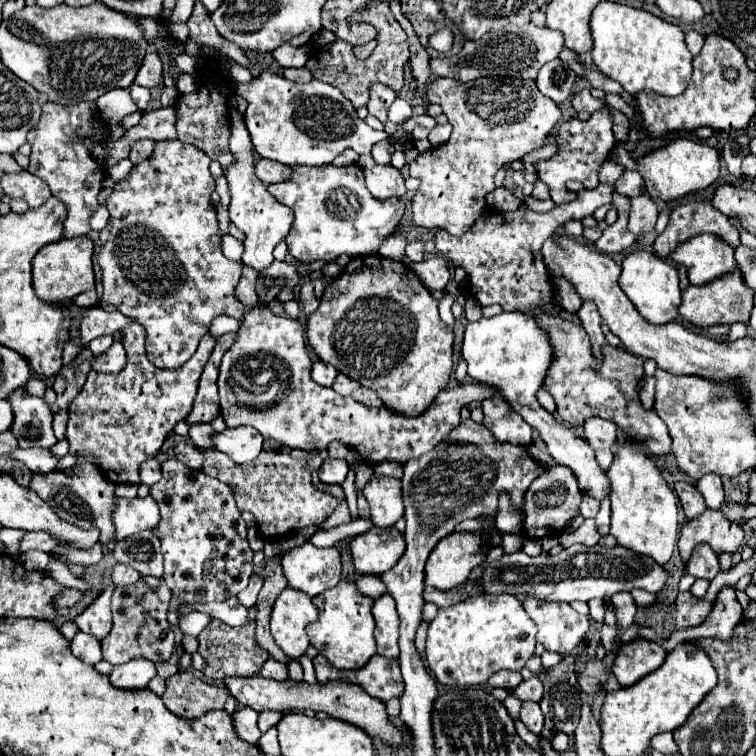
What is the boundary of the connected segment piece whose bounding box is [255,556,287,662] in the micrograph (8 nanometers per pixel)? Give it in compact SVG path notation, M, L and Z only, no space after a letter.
M277 556L269 558L265 562L265 568L263 568L261 576L263 576L263 588L261 588L257 604L255 604L255 608L257 608L257 616L255 616L257 634L255 634L255 640L259 642L259 646L267 648L271 658L277 658L279 662L287 662L287 656L283 654L283 650L277 648L277 644L275 644L271 632L269 632L269 614L271 614L273 602L287 586L287 578L283 578L281 560Z

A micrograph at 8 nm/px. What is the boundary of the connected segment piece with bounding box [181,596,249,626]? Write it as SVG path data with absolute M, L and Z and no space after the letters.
M235 596L223 602L209 602L207 606L181 606L181 614L187 614L191 610L205 612L211 618L225 622L227 626L241 626L249 622L249 608L245 608Z

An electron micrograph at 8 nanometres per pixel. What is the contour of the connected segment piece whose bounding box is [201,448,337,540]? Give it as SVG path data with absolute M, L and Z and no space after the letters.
M201 448L205 458L203 472L209 470L215 478L223 480L229 486L235 486L235 500L239 510L247 510L255 516L261 534L267 540L279 538L291 530L301 530L313 524L325 522L337 506L337 500L331 494L319 492L311 482L311 472L315 462L313 460L297 460L291 454L283 452L261 452L251 464L237 464L231 462L225 454L211 448Z

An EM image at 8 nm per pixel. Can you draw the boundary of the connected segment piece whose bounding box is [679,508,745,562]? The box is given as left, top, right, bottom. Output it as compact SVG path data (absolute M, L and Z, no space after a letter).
M707 508L701 516L687 520L681 528L679 552L683 562L691 554L693 546L697 546L699 542L707 542L717 554L737 552L739 546L745 544L745 534L741 526L727 520L727 516L721 510Z

